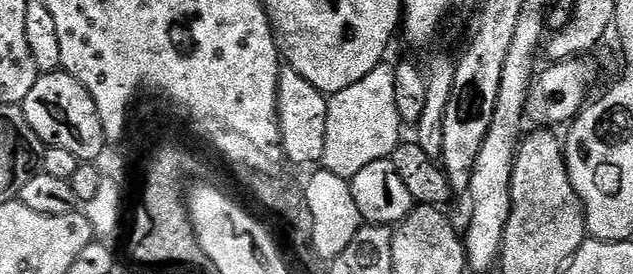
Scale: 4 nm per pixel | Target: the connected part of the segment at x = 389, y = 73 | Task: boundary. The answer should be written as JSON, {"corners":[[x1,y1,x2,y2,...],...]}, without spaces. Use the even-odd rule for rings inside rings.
{"corners":[[382,63,371,71,371,75,363,75,359,83,351,83,351,87,329,97,327,143,320,164,335,175,351,179,359,175,363,167,391,157,403,141,401,128,399,107,395,107,395,68]]}

